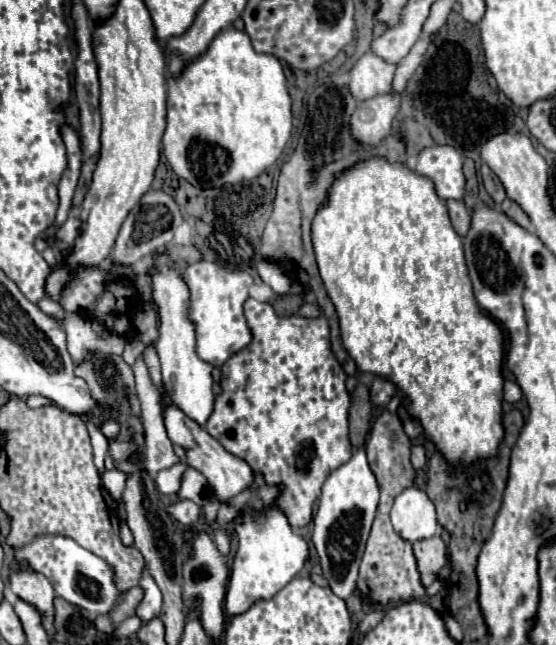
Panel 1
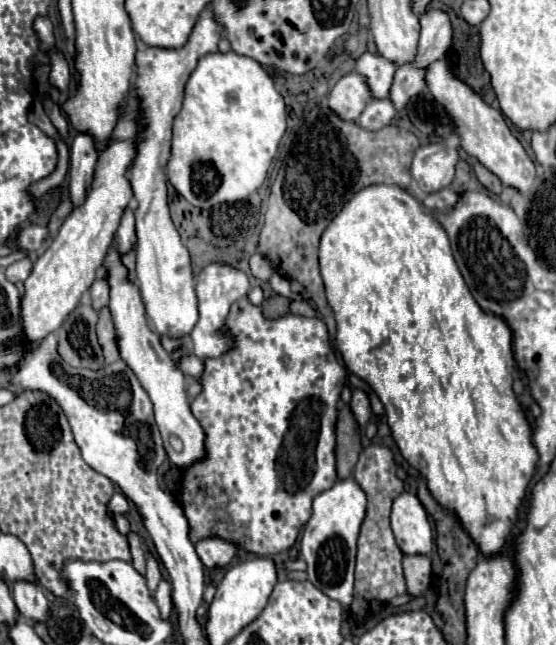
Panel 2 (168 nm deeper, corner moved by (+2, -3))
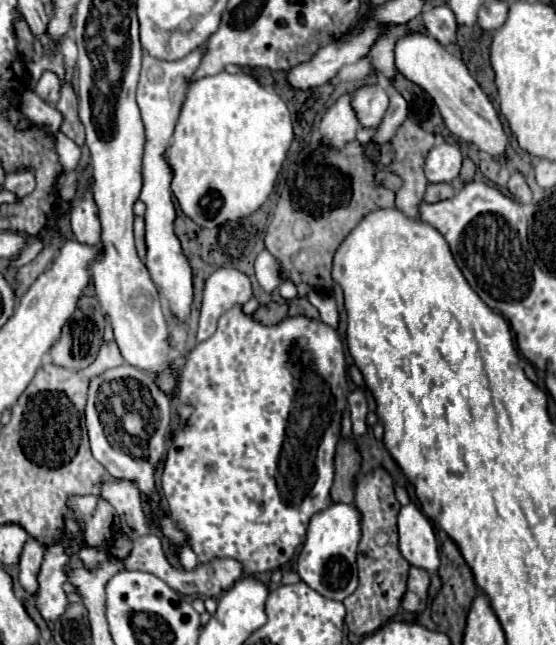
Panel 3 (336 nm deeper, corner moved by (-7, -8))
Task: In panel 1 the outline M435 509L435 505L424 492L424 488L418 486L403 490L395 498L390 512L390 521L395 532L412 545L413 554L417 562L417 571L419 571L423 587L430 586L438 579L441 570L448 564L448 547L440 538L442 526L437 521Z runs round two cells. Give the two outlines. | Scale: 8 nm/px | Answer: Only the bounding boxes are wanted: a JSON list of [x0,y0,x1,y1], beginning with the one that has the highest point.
[[390,486,440,545],[412,535,448,587]]

